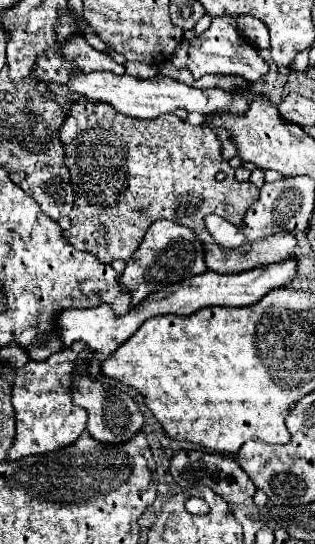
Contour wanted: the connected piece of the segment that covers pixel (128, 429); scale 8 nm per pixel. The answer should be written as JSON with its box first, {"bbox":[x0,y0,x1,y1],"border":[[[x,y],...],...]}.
{"bbox":[72,373,144,445],"border":[[[72,373],[72,401],[74,401],[74,405],[86,409],[86,413],[88,413],[86,431],[98,443],[122,445],[122,443],[130,441],[144,425],[144,417],[138,411],[136,401],[132,397],[128,397],[116,385],[110,385],[106,381],[96,381],[88,373]]]}

